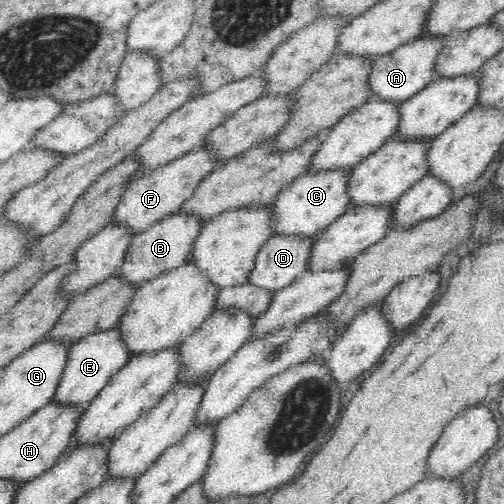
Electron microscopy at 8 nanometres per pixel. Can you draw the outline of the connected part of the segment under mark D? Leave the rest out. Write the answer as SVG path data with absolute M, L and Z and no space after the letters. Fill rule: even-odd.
M270 237L256 253L247 282L275 293L288 286L305 270L313 238Z

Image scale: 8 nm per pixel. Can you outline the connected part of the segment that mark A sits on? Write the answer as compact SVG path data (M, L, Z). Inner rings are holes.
M418 37L409 44L372 60L368 73L368 96L373 100L399 104L408 100L436 79L433 74L433 60L442 46L443 38Z

